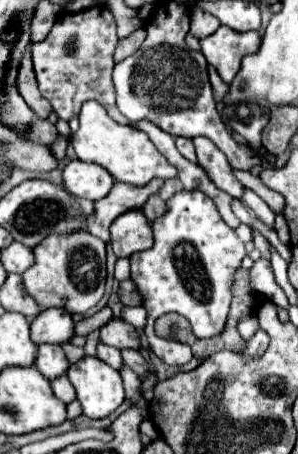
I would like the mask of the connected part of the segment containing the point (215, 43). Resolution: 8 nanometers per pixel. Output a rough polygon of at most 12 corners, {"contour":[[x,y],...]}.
{"contour":[[221,25],[201,51],[225,83],[255,53],[259,33]]}

